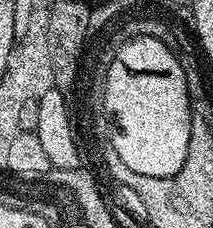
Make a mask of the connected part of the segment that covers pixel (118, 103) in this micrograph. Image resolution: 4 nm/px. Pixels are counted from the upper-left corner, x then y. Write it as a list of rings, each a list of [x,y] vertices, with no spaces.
[[[137,37],[126,41],[117,51],[116,58],[107,71],[103,81],[102,101],[114,127],[116,125],[119,128],[120,137],[112,136],[111,143],[129,171],[159,177],[177,175],[177,171],[181,171],[189,151],[193,118],[185,71],[182,70],[176,50],[153,37]]]

